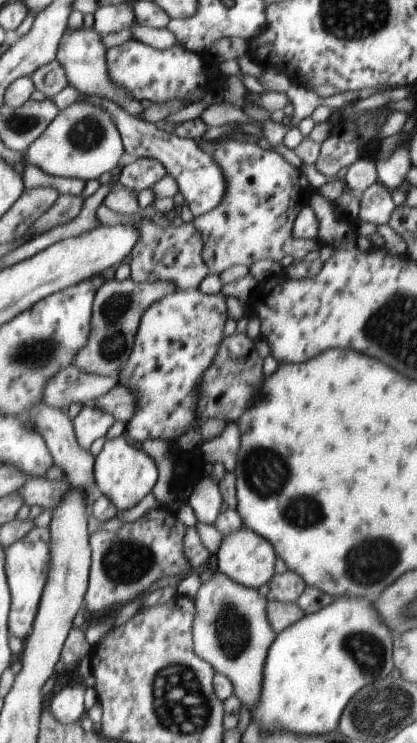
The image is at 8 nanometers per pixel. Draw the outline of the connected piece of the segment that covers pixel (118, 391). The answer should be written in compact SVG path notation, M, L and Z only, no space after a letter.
M124 385L114 387L108 394L95 399L93 404L125 424L133 419L137 409L134 395Z

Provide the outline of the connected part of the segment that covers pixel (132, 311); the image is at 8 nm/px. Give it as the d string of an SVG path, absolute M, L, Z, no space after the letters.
M131 278L119 282L112 279L100 287L92 307L92 332L88 344L80 353L72 366L91 375L111 377L124 368L130 358L136 342L136 335L148 309L157 301L163 300L177 288L171 282L139 283Z

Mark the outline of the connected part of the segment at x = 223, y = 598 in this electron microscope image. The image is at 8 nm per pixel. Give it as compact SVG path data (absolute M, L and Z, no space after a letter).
M218 568L208 582L202 582L194 600L196 602L196 618L193 626L193 638L195 638L197 656L205 658L209 665L214 667L216 673L225 674L234 685L235 696L253 712L260 703L264 684L264 669L272 645L278 638L268 616L269 600L267 596L261 596L257 589L248 588L232 580Z

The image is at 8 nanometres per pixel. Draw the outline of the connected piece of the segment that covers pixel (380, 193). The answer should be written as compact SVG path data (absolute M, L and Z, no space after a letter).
M376 182L359 194L358 221L374 225L388 224L396 208L391 200L390 191Z

